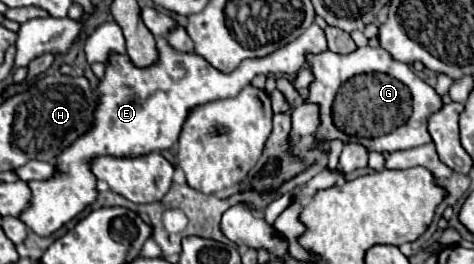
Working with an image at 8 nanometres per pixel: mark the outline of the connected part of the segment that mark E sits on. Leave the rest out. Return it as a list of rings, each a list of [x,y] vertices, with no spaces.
[[[312,24],[300,38],[288,46],[272,52],[266,58],[244,60],[234,72],[222,74],[196,54],[174,52],[164,38],[158,38],[158,64],[150,68],[136,68],[128,56],[110,56],[106,76],[98,86],[100,104],[94,112],[94,126],[68,146],[60,156],[58,170],[52,180],[28,182],[32,198],[28,208],[18,216],[38,236],[50,236],[78,216],[96,200],[96,178],[90,172],[90,162],[96,156],[142,156],[148,152],[162,152],[178,142],[180,130],[196,106],[220,98],[236,96],[256,74],[296,74],[306,64],[306,52],[324,52],[326,36],[318,24]]]

